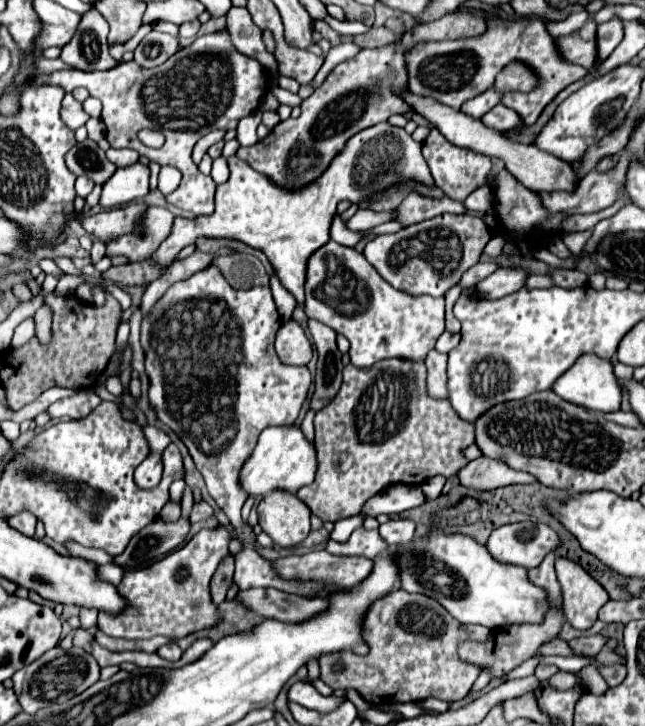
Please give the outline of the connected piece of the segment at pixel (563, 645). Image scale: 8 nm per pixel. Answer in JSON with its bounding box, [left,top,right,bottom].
[540,637,572,655]

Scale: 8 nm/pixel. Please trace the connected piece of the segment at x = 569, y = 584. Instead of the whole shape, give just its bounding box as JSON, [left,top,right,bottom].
[556,559,610,629]

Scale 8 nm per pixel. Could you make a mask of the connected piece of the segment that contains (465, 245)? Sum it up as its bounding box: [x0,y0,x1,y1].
[364,215,490,297]

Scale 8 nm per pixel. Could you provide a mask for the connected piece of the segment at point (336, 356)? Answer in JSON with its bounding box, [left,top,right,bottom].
[308,319,342,411]

